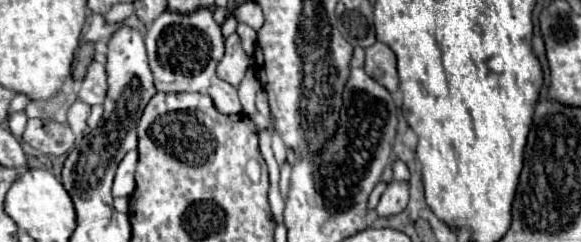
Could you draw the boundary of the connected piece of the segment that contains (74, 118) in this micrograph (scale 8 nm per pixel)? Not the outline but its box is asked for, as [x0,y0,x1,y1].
[67,101,91,135]

